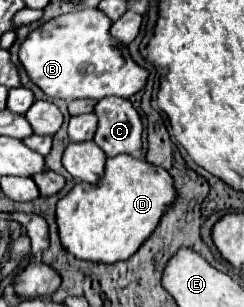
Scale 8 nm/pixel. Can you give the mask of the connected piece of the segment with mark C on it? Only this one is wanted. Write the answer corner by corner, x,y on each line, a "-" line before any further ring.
107,96
97,102
95,114
99,118
95,144
107,154
139,154
141,152
141,118
129,100

